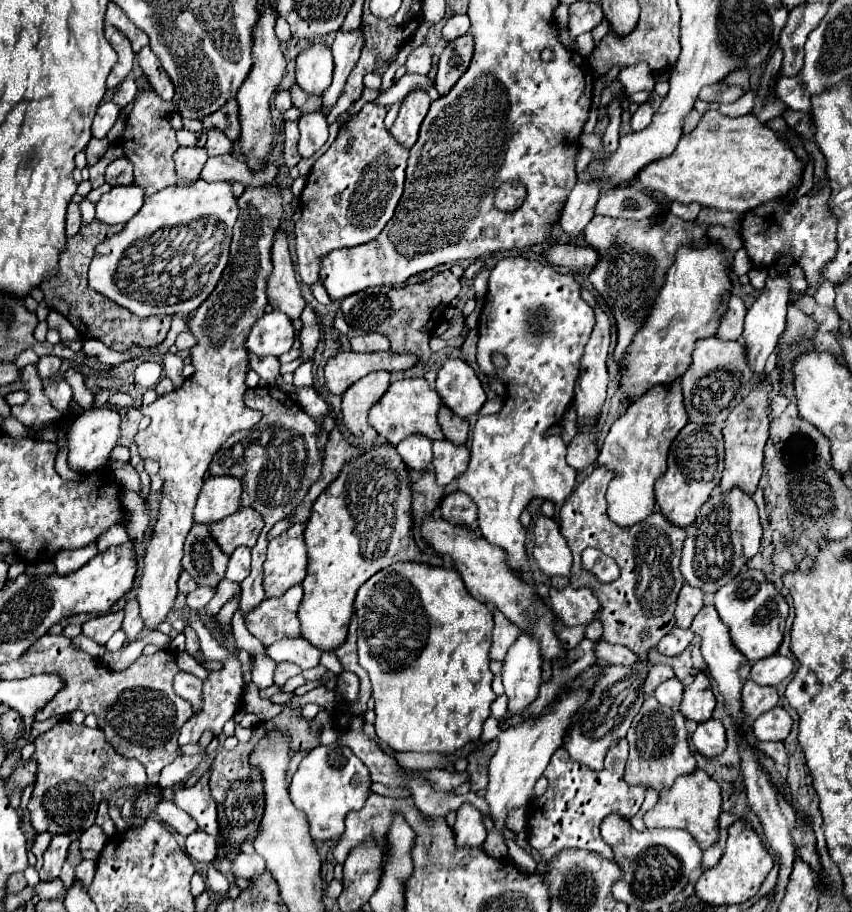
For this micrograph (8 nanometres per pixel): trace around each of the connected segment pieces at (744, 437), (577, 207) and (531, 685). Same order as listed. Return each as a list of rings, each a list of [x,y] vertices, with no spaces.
[[[764,375],[764,381],[760,385],[752,385],[750,393],[736,405],[736,409],[730,411],[726,425],[724,425],[724,443],[726,443],[726,461],[724,461],[724,475],[720,481],[722,491],[732,489],[738,485],[748,495],[754,495],[758,487],[758,479],[762,475],[762,461],[764,461],[764,445],[768,441],[768,427],[770,427],[770,399],[768,393],[772,391],[772,381],[768,375]]]
[[[596,179],[576,181],[560,213],[560,225],[568,235],[578,237],[584,231],[588,221],[594,217],[594,205],[598,201],[598,193],[600,193],[600,185]]]
[[[522,633],[508,649],[502,663],[502,683],[508,697],[510,715],[522,715],[538,697],[538,687],[542,683],[540,667],[542,659],[538,653],[538,643]]]

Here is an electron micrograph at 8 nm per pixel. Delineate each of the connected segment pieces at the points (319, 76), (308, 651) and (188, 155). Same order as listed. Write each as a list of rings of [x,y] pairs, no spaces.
[[[310,43],[296,57],[296,83],[306,93],[322,95],[332,81],[332,51],[324,43]]]
[[[286,637],[282,641],[272,643],[266,653],[274,659],[274,661],[292,661],[296,665],[300,665],[302,669],[310,669],[316,667],[320,661],[320,649],[316,649],[314,645],[310,645],[308,641],[304,641],[302,637]]]
[[[178,147],[178,151],[174,153],[178,181],[182,185],[196,181],[200,177],[206,159],[208,159],[208,151],[204,147]]]

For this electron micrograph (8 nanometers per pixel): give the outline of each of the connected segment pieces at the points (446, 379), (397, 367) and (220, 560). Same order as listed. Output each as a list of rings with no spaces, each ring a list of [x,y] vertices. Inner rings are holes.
[[[448,357],[438,371],[436,391],[440,393],[442,401],[460,417],[476,413],[486,401],[484,389],[474,369],[456,357]]]
[[[342,351],[328,359],[326,363],[326,389],[332,395],[342,395],[354,381],[372,371],[404,371],[416,365],[414,355],[398,355],[392,351],[378,353],[356,353]]]
[[[194,523],[186,543],[184,543],[184,559],[182,567],[198,581],[198,585],[216,587],[226,571],[228,555],[212,541],[212,533],[208,533],[208,525]]]

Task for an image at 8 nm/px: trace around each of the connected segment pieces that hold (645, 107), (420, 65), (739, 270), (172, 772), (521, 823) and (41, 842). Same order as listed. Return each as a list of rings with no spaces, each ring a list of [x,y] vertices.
[[[648,101],[642,103],[642,105],[638,107],[638,111],[632,115],[632,121],[630,121],[632,129],[634,129],[634,131],[642,131],[642,129],[652,121],[652,115],[654,115],[652,105],[650,105]]]
[[[426,45],[416,47],[406,59],[406,71],[412,73],[428,73],[432,65],[432,51]]]
[[[738,249],[738,251],[736,251],[736,255],[734,255],[730,267],[732,267],[732,271],[734,271],[736,275],[746,275],[746,273],[752,269],[750,259],[748,259],[748,255],[746,255],[744,249]]]
[[[198,753],[194,757],[178,757],[174,759],[168,767],[162,769],[162,777],[158,781],[160,787],[174,787],[178,783],[182,783],[202,761],[204,755]]]
[[[524,807],[514,809],[514,811],[508,815],[508,819],[506,819],[506,827],[508,827],[510,831],[514,831],[514,833],[524,831],[524,829],[526,829],[526,809],[524,809]]]
[[[48,832],[37,834],[35,842],[31,847],[31,851],[34,853],[37,859],[36,864],[42,864],[42,855],[50,845],[51,839],[52,834]]]

